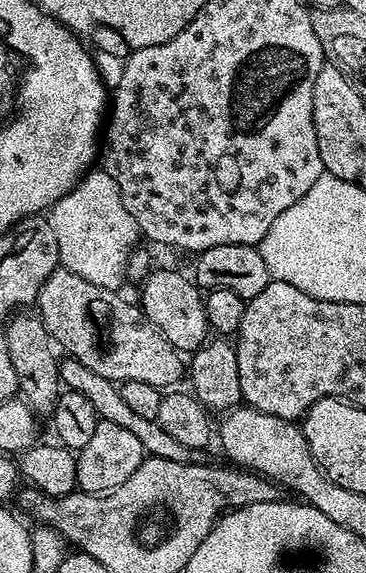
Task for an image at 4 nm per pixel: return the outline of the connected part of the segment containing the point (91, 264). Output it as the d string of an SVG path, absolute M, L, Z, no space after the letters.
M90 168L70 193L55 202L48 210L47 216L53 224L55 243L59 243L60 268L79 275L79 279L87 279L87 283L95 283L95 287L120 290L126 284L127 259L131 251L138 248L139 234L135 219L131 219L131 211L123 207L123 195L119 195L119 183L115 183L115 179L111 179L111 175L106 173L104 168Z

